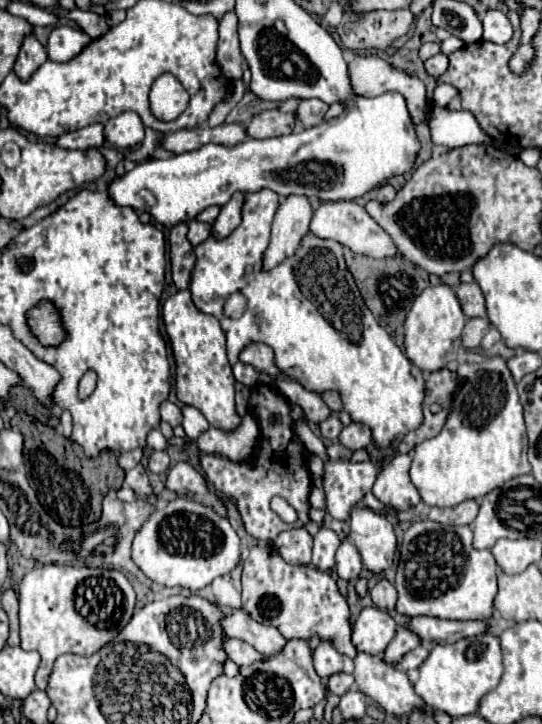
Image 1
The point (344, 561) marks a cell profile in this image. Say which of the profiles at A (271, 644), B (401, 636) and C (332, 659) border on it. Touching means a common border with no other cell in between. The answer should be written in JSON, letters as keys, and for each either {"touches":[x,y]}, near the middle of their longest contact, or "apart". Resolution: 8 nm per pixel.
{"A":"apart","B":"apart","C":"apart"}

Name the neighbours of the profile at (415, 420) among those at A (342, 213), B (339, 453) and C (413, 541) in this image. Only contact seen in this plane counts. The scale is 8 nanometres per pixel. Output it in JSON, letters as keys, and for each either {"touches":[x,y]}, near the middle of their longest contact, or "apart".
{"A":{"touches":[327,238]},"B":"apart","C":"apart"}

